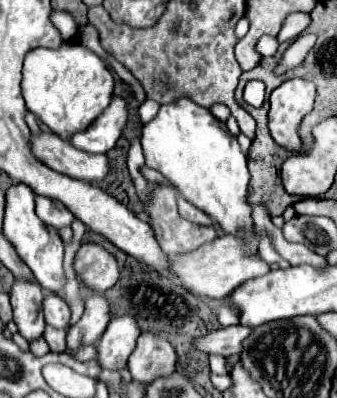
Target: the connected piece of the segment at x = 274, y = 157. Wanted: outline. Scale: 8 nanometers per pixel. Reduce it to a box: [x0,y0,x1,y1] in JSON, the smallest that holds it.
[235,90,293,216]

